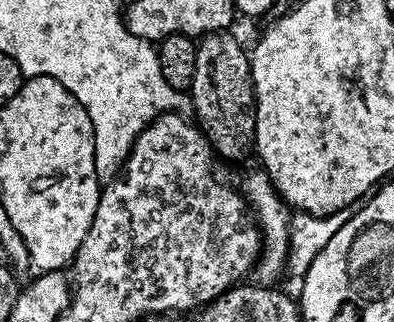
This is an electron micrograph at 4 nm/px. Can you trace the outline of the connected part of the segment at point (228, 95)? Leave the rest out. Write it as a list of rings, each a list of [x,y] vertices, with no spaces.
[[[231,31],[205,33],[198,38],[195,46],[197,63],[193,67],[193,83],[189,90],[189,105],[192,110],[195,108],[194,120],[224,162],[252,156],[255,144],[255,88],[251,82],[251,58],[233,34]]]

